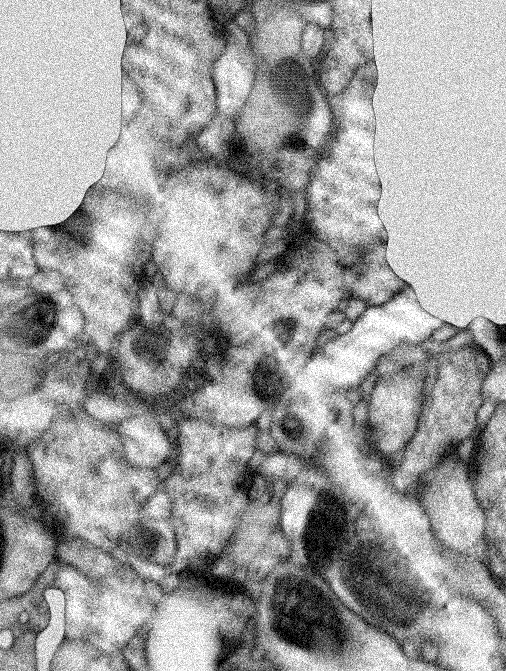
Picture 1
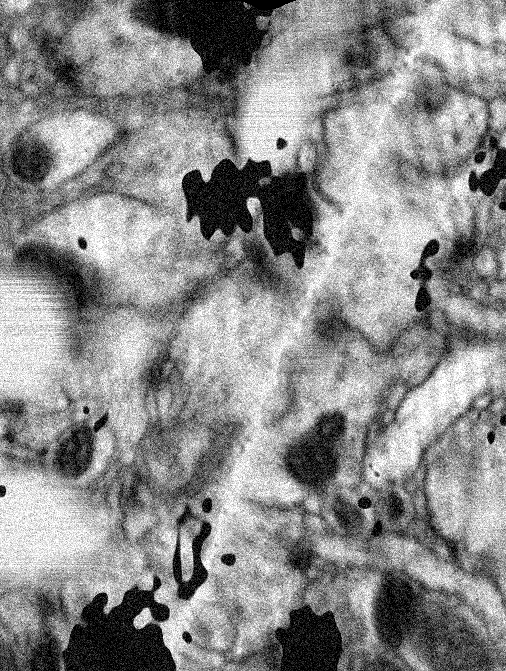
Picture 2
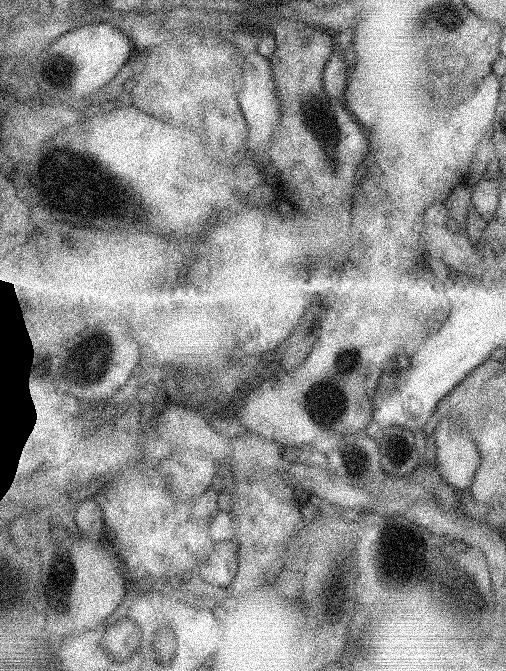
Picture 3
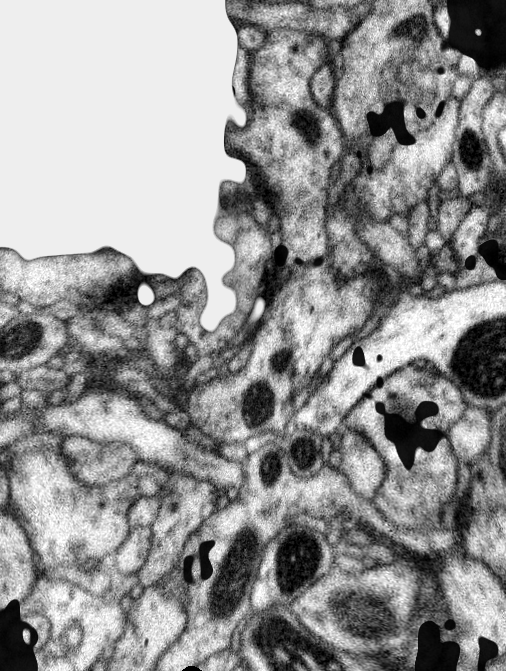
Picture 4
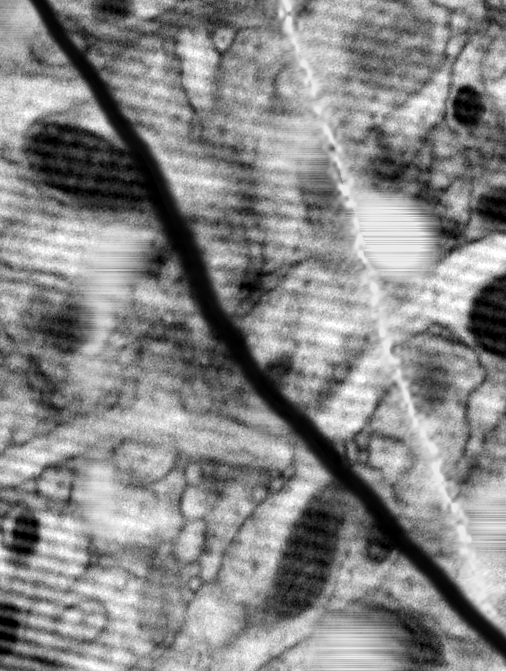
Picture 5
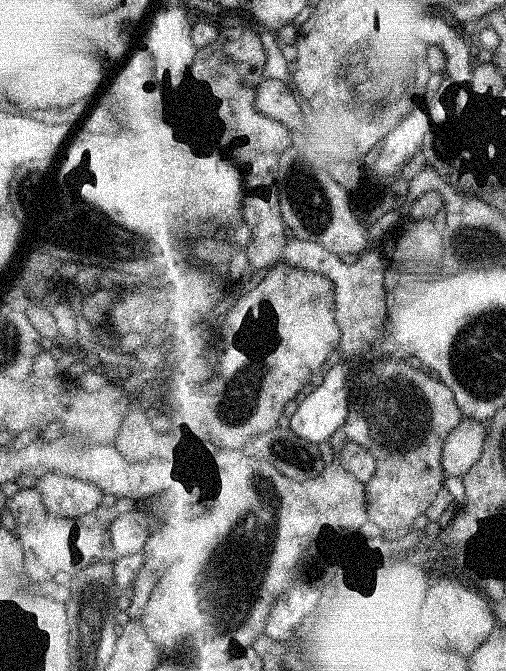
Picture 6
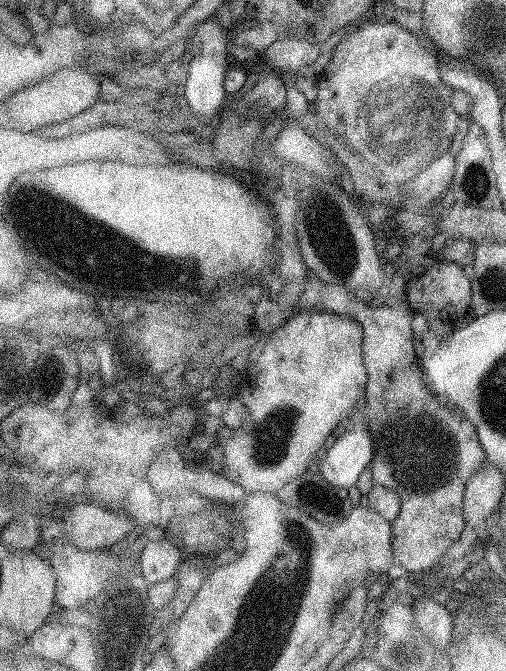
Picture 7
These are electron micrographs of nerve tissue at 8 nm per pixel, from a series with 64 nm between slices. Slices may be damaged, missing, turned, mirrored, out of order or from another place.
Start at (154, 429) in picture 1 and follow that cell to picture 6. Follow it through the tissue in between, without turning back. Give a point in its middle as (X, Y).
(67, 497)

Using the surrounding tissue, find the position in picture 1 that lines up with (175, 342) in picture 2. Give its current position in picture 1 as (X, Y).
(158, 243)

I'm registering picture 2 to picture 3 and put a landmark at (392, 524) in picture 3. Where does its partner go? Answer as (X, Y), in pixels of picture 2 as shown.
(392, 581)

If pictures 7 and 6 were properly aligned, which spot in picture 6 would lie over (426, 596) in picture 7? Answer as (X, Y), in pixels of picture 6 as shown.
(400, 556)

